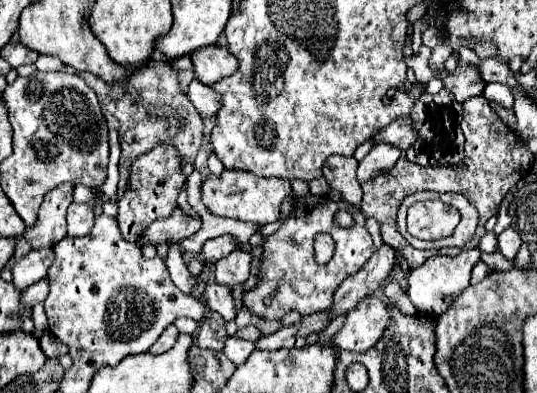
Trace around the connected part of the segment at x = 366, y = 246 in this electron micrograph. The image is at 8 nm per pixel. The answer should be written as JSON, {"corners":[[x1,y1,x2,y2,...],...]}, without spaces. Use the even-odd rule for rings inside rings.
{"corners":[[320,197,318,203,304,213,294,207,284,219,280,217,280,227,276,233,264,237,262,247,262,261,256,287,242,293,242,303,262,319,276,319,280,321,288,311,298,311,302,315,312,315,316,311,326,311,332,307,332,295,338,285,362,269,362,265,372,257,376,251,370,233,366,231,366,217,352,205,344,201,332,201],[336,211,348,211,356,225,350,229,340,229,334,225],[318,233,332,235,336,243,334,257,326,265,318,265,314,259,314,237]]}

